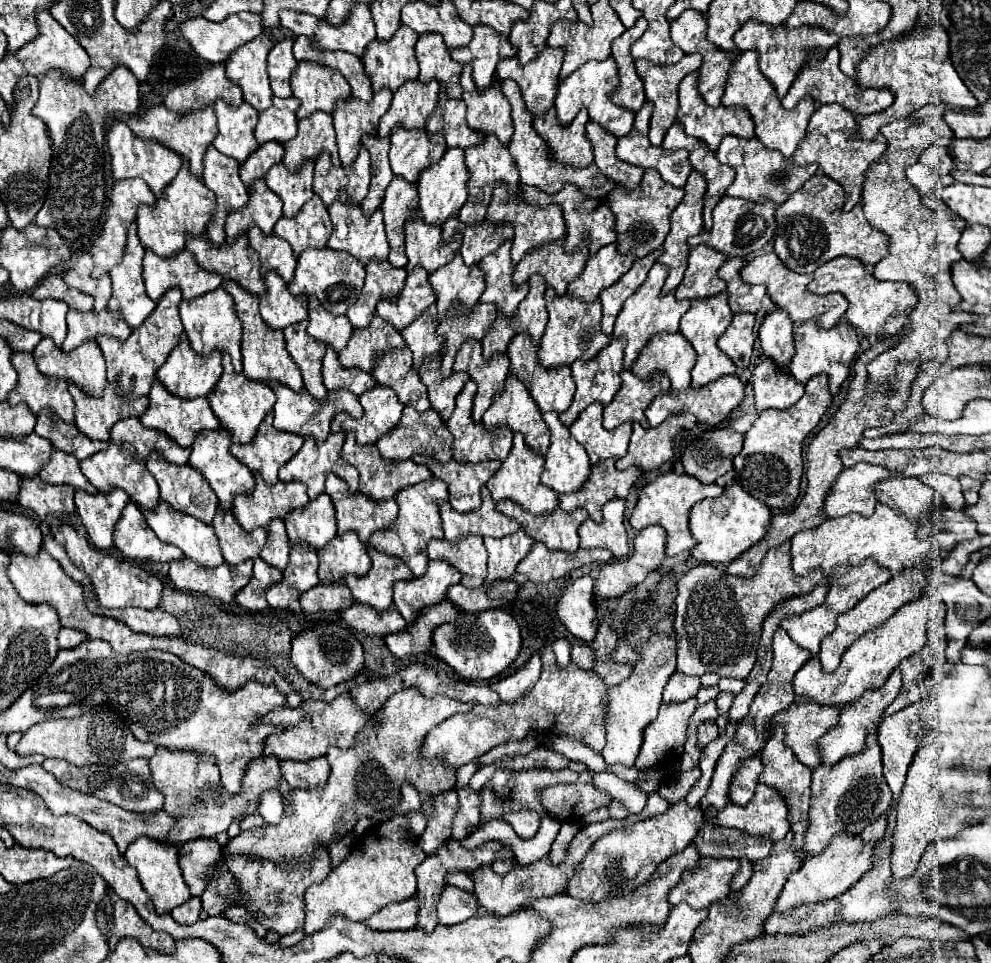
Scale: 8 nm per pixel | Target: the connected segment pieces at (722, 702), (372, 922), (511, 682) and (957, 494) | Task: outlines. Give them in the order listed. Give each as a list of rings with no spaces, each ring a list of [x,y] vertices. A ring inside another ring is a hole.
[[[720,692],[715,700],[718,705],[719,714],[725,714],[730,710],[734,695],[730,692]]]
[[[406,899],[402,903],[392,903],[382,907],[364,923],[374,931],[396,931],[396,929],[414,929],[416,927],[418,899]]]
[[[534,653],[532,659],[520,671],[516,671],[514,675],[510,675],[502,681],[492,683],[490,687],[500,695],[500,699],[504,703],[516,703],[518,699],[522,699],[536,685],[538,677],[540,677],[540,669],[542,669],[540,655]]]
[[[928,473],[928,475],[922,475],[920,481],[934,487],[942,495],[948,509],[956,511],[956,509],[962,509],[966,505],[958,479],[952,479],[948,475],[940,475],[940,473]]]

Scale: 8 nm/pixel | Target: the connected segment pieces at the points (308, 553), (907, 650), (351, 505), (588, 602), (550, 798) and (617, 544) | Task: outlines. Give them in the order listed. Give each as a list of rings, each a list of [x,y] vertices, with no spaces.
[[[292,545],[288,567],[282,573],[282,581],[272,585],[266,593],[270,607],[288,609],[292,599],[300,599],[302,593],[318,585],[318,555],[308,545]]]
[[[922,597],[900,607],[882,627],[862,635],[854,641],[848,651],[842,655],[842,661],[834,673],[826,673],[820,667],[818,657],[812,657],[796,675],[794,675],[794,693],[808,695],[812,701],[820,705],[848,705],[858,701],[864,691],[878,689],[886,683],[888,675],[900,665],[902,659],[920,651],[926,643],[928,635],[928,617],[930,617],[930,601],[926,601],[926,609],[922,607]]]
[[[336,475],[326,477],[326,495],[330,495],[336,509],[338,535],[354,531],[364,545],[370,543],[372,533],[392,529],[398,519],[398,505],[394,499],[378,503],[362,497],[362,493],[352,495],[346,483]]]
[[[592,577],[576,579],[560,597],[556,611],[560,621],[568,627],[568,631],[574,637],[592,643],[598,633],[594,579]]]
[[[580,773],[576,783],[570,785],[552,785],[542,791],[542,805],[548,813],[556,815],[562,821],[582,817],[584,813],[604,807],[610,803],[606,793],[600,793],[592,787],[592,773]]]
[[[612,499],[610,503],[604,505],[602,513],[604,513],[602,523],[594,523],[592,519],[588,519],[578,529],[580,547],[582,549],[602,547],[608,549],[616,559],[628,557],[630,549],[628,549],[628,537],[624,529],[624,501]]]

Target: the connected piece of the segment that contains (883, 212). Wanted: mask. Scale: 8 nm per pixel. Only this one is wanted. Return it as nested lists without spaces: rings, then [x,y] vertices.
[[[926,105],[922,109],[918,109],[914,113],[914,119],[920,119],[920,123],[912,123],[908,119],[902,119],[902,121],[892,121],[888,125],[882,127],[882,135],[888,139],[888,149],[884,153],[884,157],[872,165],[868,171],[866,171],[866,181],[864,181],[864,215],[868,219],[868,223],[886,233],[890,237],[888,241],[888,255],[882,257],[882,261],[874,267],[874,277],[878,281],[906,281],[916,297],[918,297],[916,307],[908,309],[908,324],[903,328],[898,336],[902,333],[902,339],[896,339],[896,343],[886,349],[886,353],[882,353],[878,359],[874,359],[870,365],[868,365],[868,385],[866,385],[866,391],[870,393],[876,393],[878,389],[884,389],[884,383],[890,383],[890,381],[896,381],[896,365],[898,363],[910,363],[910,361],[920,361],[920,365],[924,363],[930,363],[930,361],[936,361],[936,359],[948,359],[948,337],[950,333],[957,327],[960,327],[963,322],[970,322],[972,317],[969,313],[964,312],[958,307],[961,297],[958,291],[955,289],[952,282],[951,267],[952,263],[962,259],[962,254],[957,249],[958,241],[960,241],[960,231],[958,227],[954,225],[954,219],[952,215],[948,213],[934,213],[930,207],[926,207],[922,201],[920,201],[920,195],[916,193],[916,189],[906,181],[906,167],[916,163],[918,161],[918,155],[930,147],[932,143],[936,143],[938,139],[942,137],[954,137],[952,129],[946,125],[944,121],[944,105]]]

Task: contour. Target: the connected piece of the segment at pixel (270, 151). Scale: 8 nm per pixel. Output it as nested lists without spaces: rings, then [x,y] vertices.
[[[268,141],[266,145],[260,145],[258,151],[254,151],[240,165],[240,179],[246,185],[246,189],[252,189],[252,181],[264,179],[268,169],[282,163],[282,159],[284,159],[284,147],[278,141]]]

